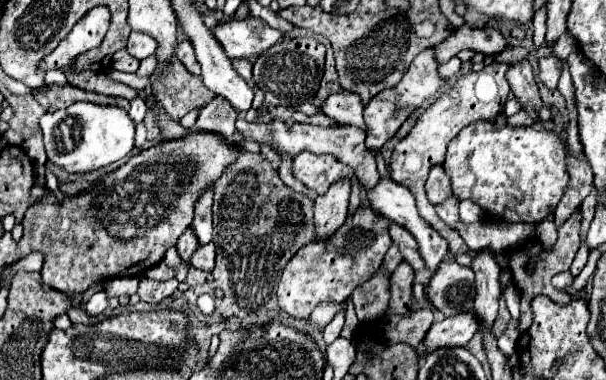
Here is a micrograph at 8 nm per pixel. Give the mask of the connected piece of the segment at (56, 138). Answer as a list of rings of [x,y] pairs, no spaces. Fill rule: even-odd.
[[[78,102],[70,108],[54,110],[38,120],[44,132],[44,146],[48,162],[66,170],[68,174],[88,174],[122,160],[134,148],[134,124],[126,110],[114,106],[96,106]]]

